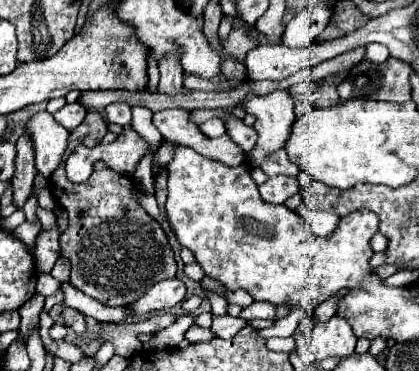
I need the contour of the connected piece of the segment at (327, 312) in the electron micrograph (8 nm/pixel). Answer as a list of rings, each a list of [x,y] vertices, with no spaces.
[[[340,290],[340,294],[336,294],[336,296],[324,300],[324,302],[314,310],[314,314],[312,314],[314,320],[316,320],[316,322],[320,322],[320,320],[328,320],[332,314],[336,314],[336,302],[338,302],[338,298],[342,298],[344,292],[346,292],[346,290]]]

